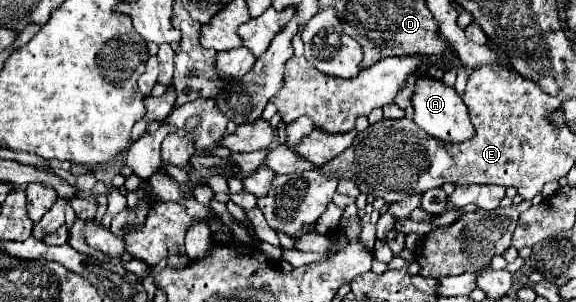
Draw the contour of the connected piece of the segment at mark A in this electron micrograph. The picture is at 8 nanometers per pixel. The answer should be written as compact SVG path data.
M419 76L415 82L415 92L411 98L413 110L415 110L415 118L413 122L425 130L429 136L447 142L447 144L459 144L459 142L467 142L475 136L475 128L471 124L469 118L469 110L465 106L465 102L457 96L455 88L443 84L441 80L431 80L431 78L423 78Z

